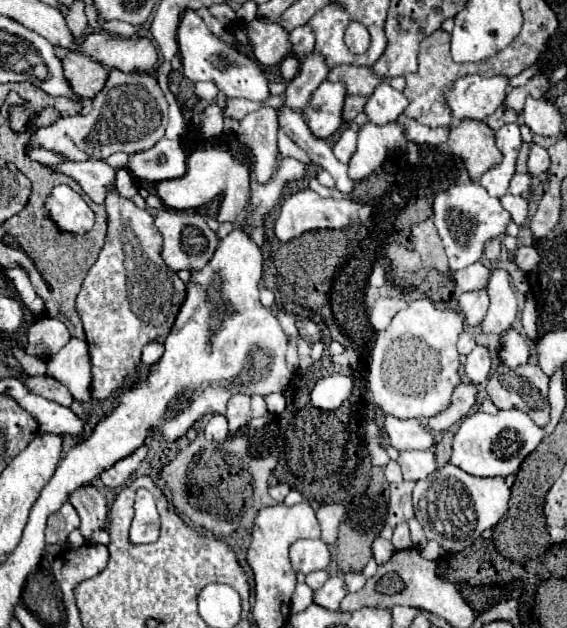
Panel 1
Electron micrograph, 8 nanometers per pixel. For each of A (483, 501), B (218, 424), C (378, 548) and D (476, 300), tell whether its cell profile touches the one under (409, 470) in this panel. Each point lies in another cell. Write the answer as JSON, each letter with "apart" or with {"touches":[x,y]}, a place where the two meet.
{"A":{"touches":[427,476]},"B":"apart","C":"apart","D":"apart"}

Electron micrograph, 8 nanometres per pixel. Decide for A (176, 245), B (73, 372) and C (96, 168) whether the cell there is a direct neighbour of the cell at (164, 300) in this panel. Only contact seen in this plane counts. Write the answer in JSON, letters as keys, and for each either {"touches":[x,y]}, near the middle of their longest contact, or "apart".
{"A":{"touches":[160,245]},"B":{"touches":[90,369]},"C":{"touches":[107,193]}}

